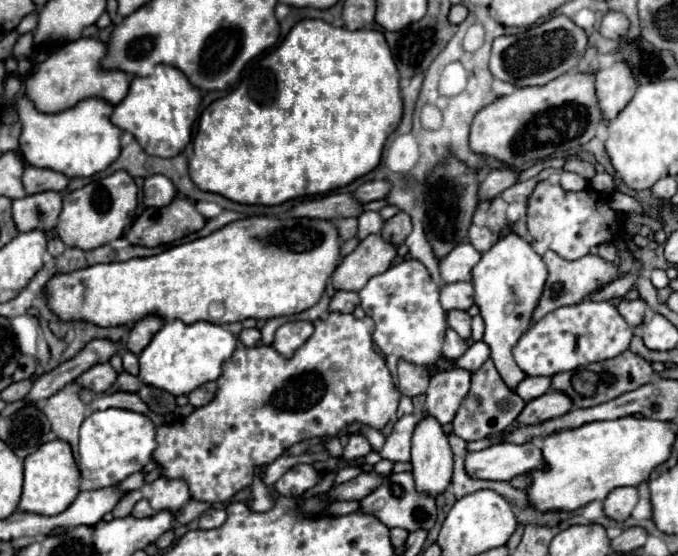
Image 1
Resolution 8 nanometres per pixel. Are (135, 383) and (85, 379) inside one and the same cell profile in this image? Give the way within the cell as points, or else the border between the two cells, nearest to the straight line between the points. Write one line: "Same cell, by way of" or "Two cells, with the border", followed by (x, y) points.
Two cells, with the border (108, 393), (108, 391), (111, 389), (111, 386), (115, 383), (118, 374)

